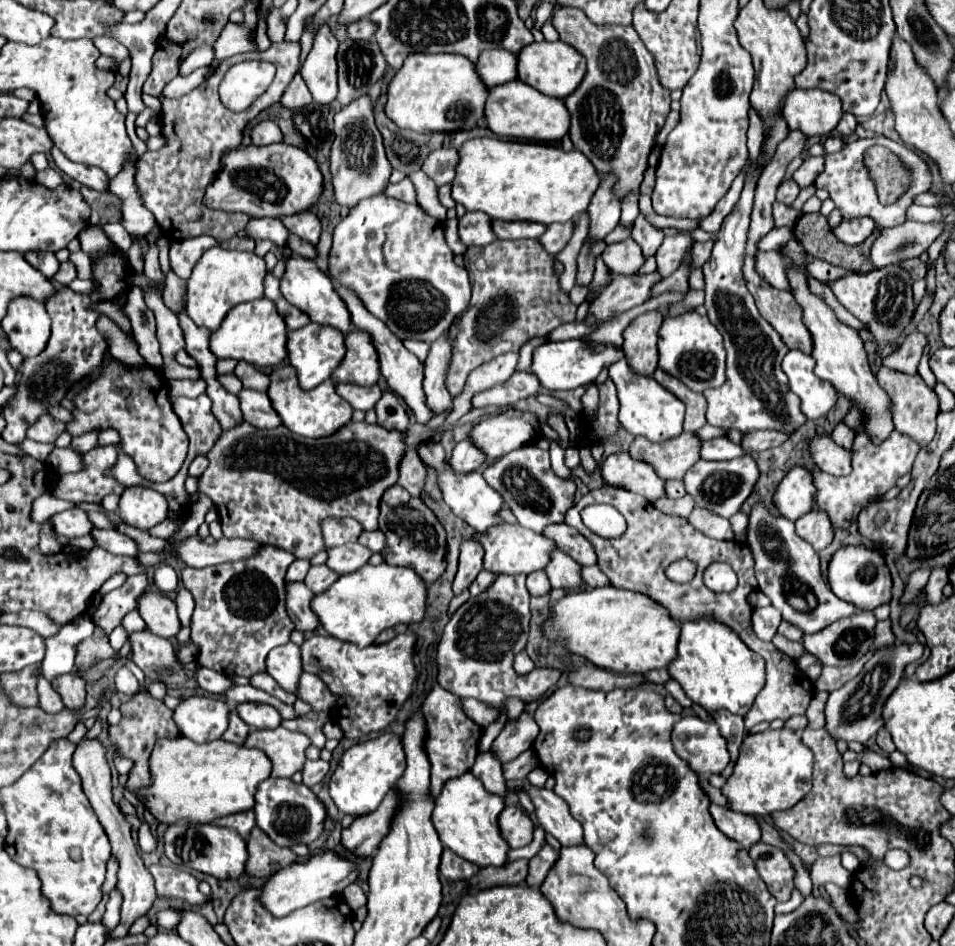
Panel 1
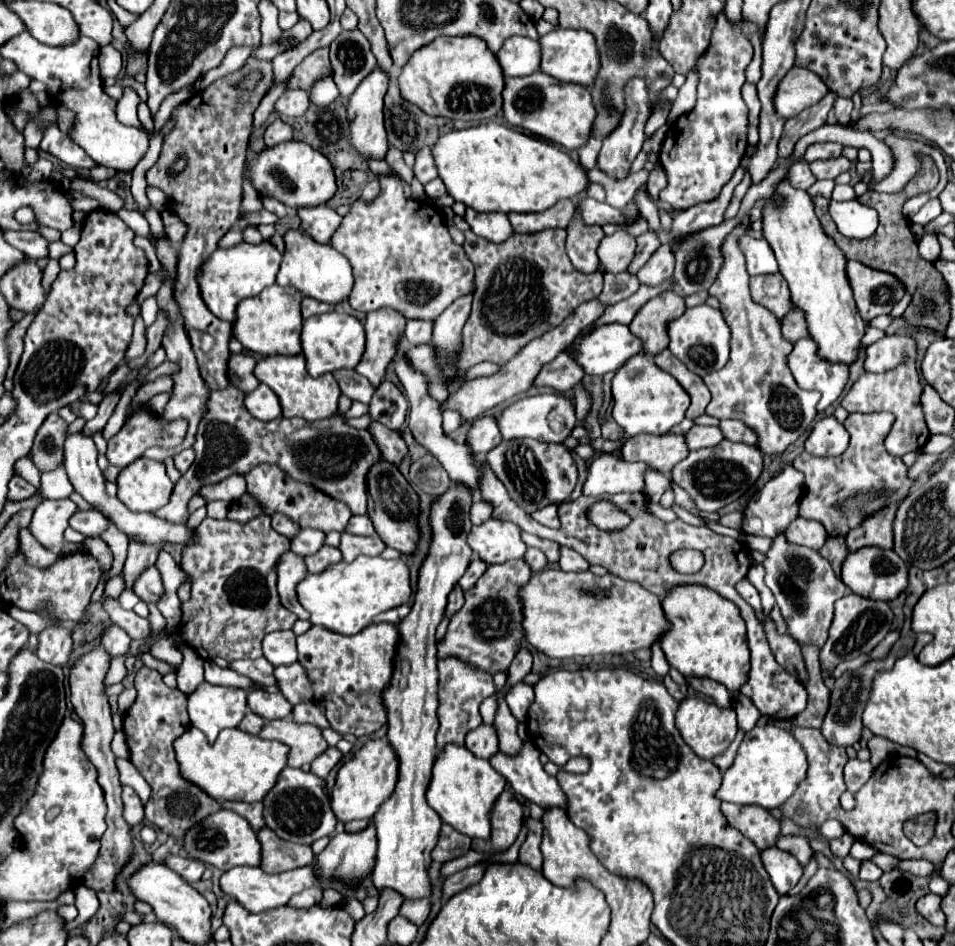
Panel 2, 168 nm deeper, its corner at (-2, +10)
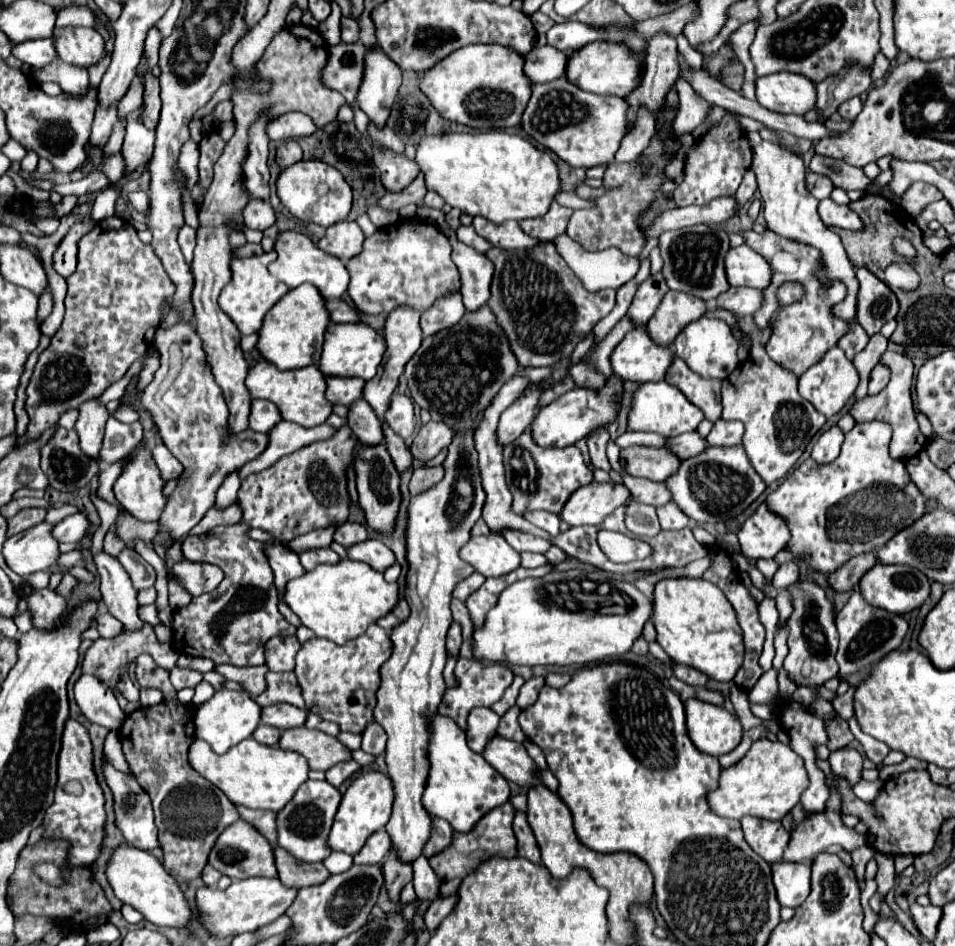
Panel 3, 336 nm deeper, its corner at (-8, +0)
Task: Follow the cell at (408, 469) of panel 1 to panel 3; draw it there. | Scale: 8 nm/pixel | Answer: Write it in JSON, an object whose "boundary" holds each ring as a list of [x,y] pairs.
{"boundary":[[[359,398],[359,402],[353,402],[353,406],[349,406],[347,424],[357,434],[359,442],[369,444],[369,446],[383,442],[381,422],[379,422],[377,414],[373,412],[373,408],[363,398]]]}

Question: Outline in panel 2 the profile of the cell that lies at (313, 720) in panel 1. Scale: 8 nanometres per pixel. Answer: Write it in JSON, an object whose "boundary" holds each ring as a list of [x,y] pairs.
{"boundary":[[[315,702],[293,706],[293,720],[295,722],[309,722],[309,724],[321,728],[321,730],[329,728],[327,718],[323,716],[323,708],[319,708]]]}

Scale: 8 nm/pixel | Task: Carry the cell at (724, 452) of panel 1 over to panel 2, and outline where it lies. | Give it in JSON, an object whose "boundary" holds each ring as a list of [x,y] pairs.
{"boundary":[[[693,426],[685,434],[689,450],[699,450],[699,448],[709,448],[719,444],[723,438],[723,432],[719,432],[719,426]]]}

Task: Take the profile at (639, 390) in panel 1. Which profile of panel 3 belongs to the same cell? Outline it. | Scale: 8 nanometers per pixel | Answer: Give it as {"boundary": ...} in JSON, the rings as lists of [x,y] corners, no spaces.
{"boundary":[[[647,382],[633,396],[633,406],[629,412],[629,430],[657,432],[665,438],[671,438],[685,432],[695,432],[703,418],[705,416],[701,414],[701,410],[695,404],[691,404],[681,394],[681,390],[669,386],[667,382]]]}

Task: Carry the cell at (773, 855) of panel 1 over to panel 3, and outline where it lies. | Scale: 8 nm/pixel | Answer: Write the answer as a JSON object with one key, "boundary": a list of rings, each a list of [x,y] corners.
{"boundary":[[[777,862],[773,868],[773,884],[781,906],[797,908],[811,892],[811,864],[807,862]]]}

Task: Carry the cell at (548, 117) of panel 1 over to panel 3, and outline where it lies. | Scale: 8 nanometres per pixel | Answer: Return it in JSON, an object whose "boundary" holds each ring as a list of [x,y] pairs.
{"boundary":[[[565,76],[545,84],[533,84],[533,96],[523,112],[523,130],[541,146],[553,150],[575,168],[607,166],[615,160],[623,136],[629,132],[629,104],[619,96],[599,96],[571,84]]]}

